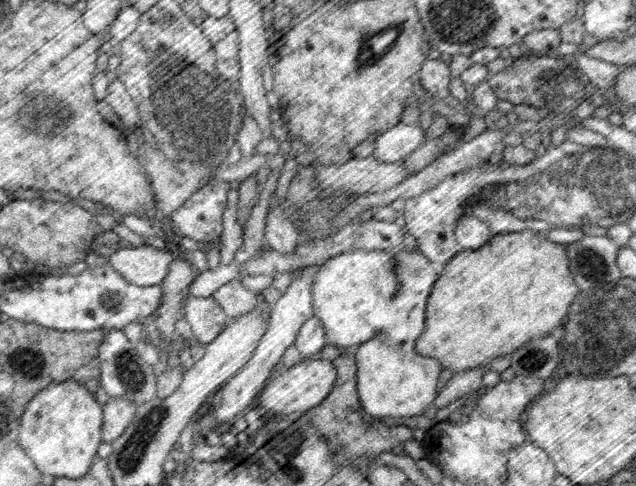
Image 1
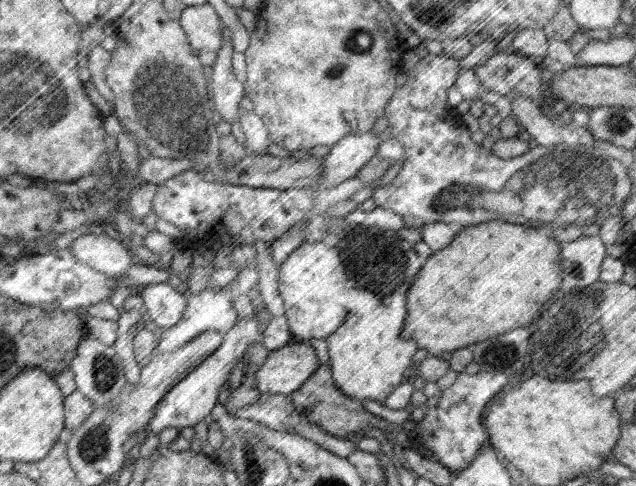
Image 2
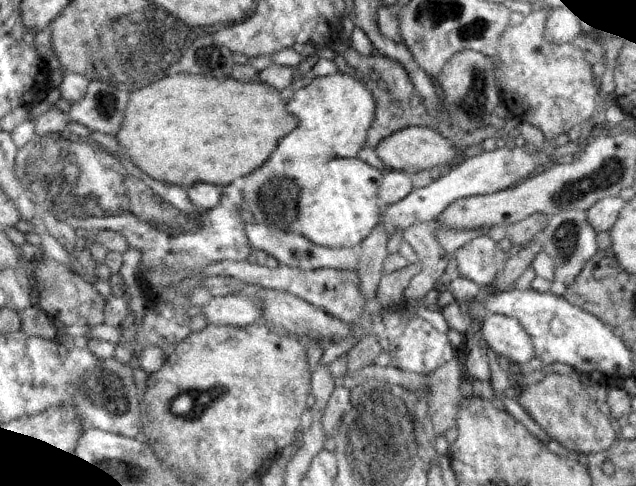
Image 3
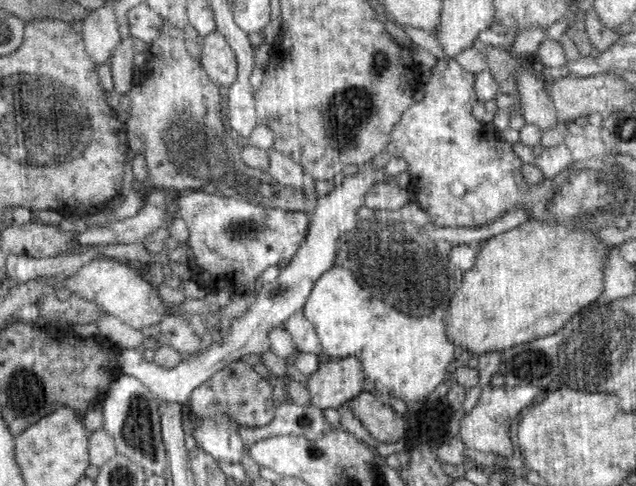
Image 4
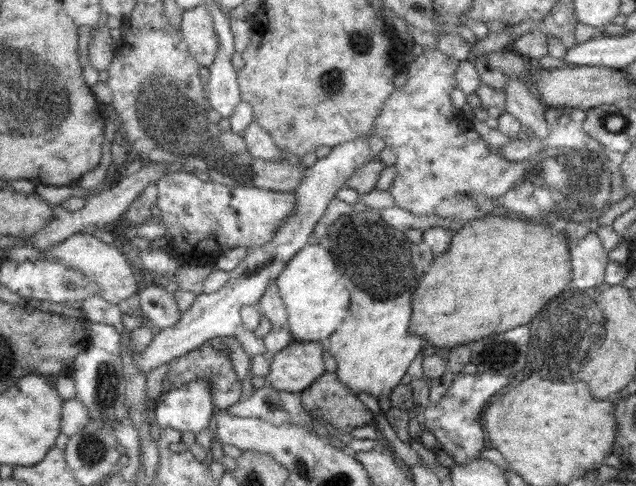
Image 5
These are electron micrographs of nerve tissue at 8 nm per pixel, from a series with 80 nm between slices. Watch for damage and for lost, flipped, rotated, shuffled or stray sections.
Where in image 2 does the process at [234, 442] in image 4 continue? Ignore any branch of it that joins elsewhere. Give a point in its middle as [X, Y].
[191, 399]

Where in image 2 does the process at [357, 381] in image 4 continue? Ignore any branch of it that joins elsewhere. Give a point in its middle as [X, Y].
[286, 369]

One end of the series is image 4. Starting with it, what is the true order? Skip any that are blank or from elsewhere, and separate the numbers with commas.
4, 5, 2, 3, 1

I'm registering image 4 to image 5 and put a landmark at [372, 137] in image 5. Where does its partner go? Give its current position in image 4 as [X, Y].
[394, 152]

